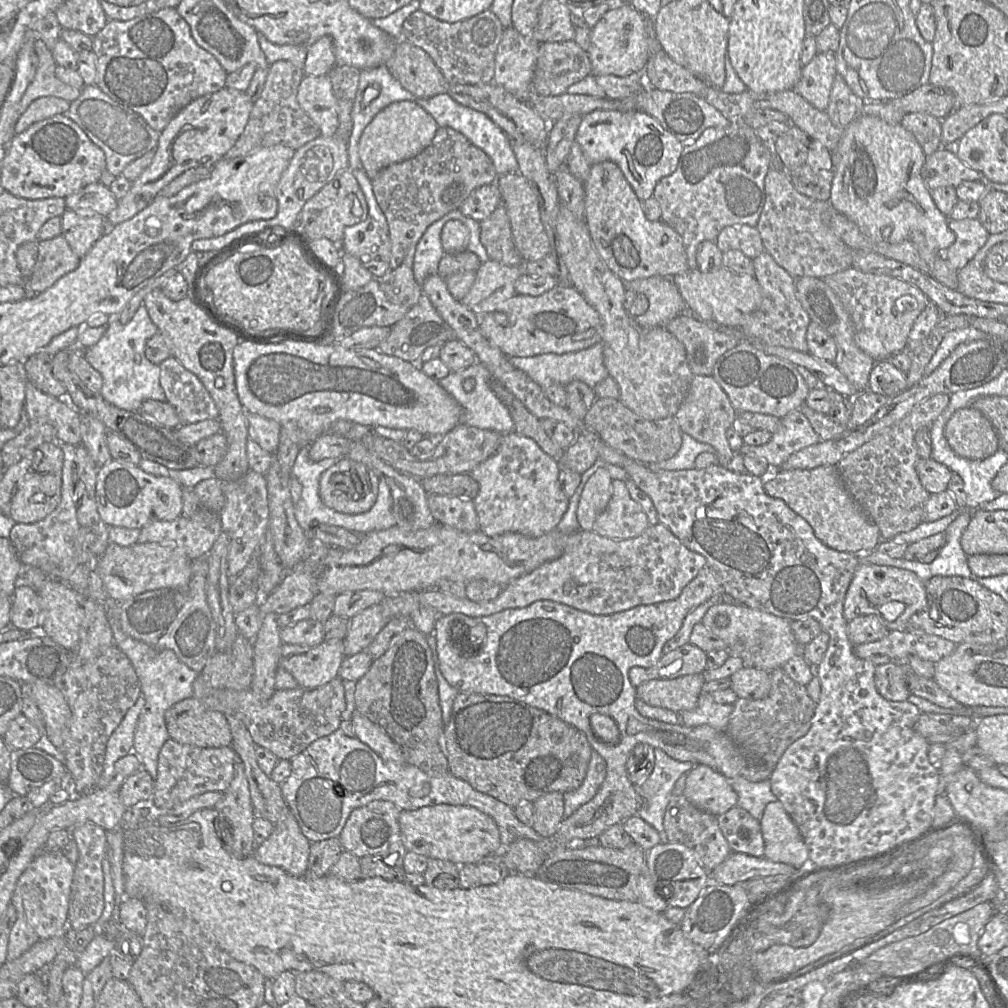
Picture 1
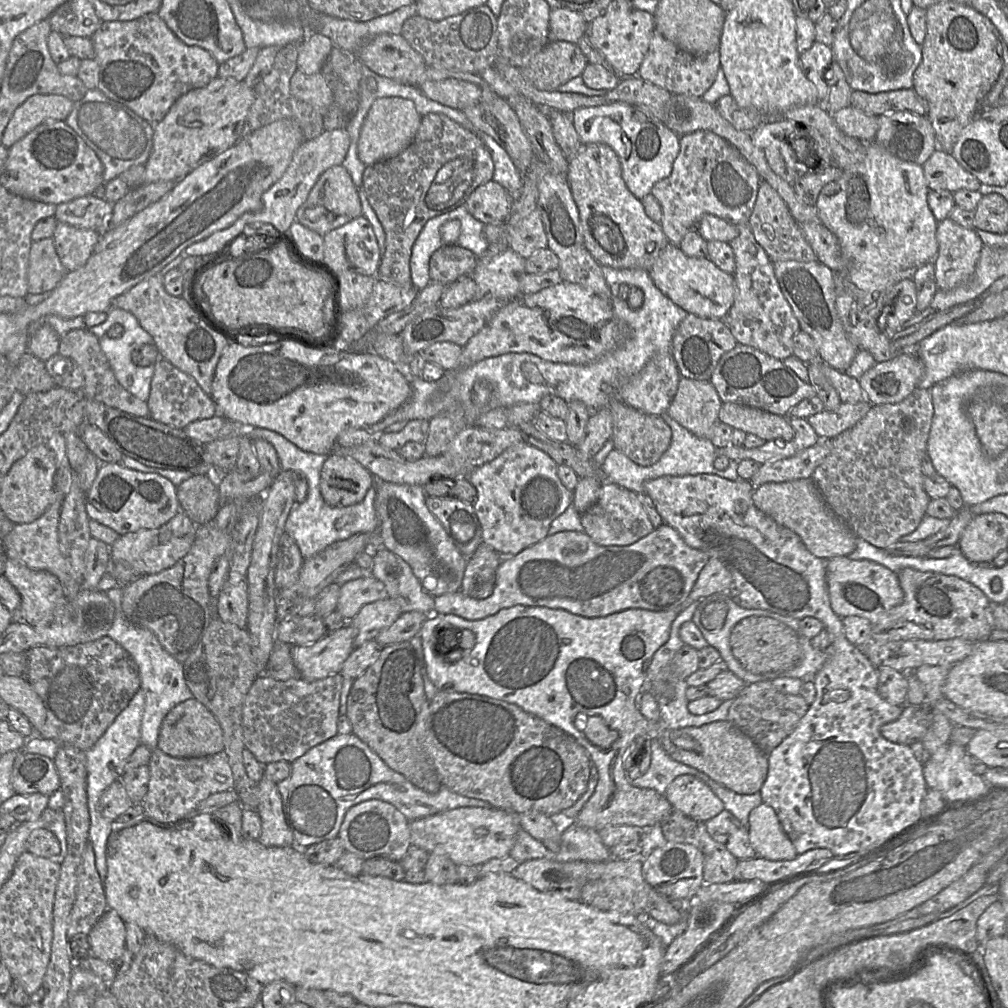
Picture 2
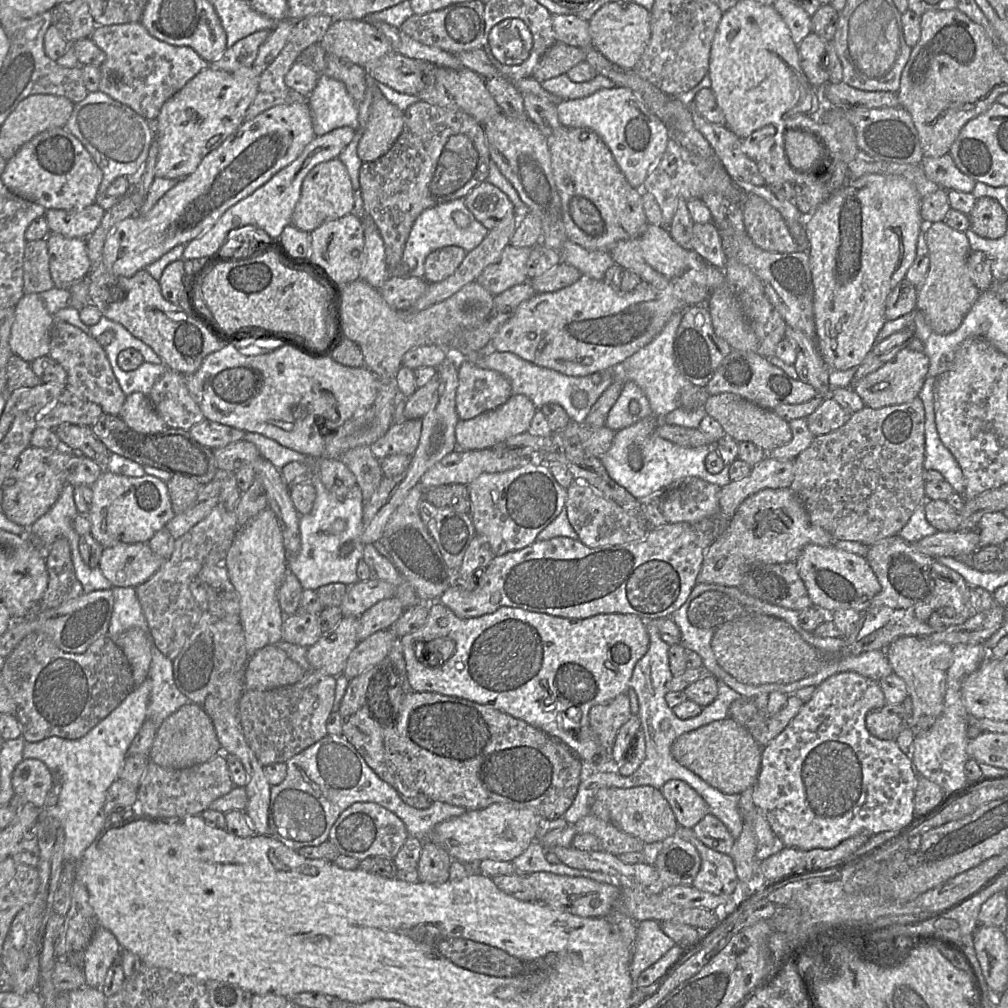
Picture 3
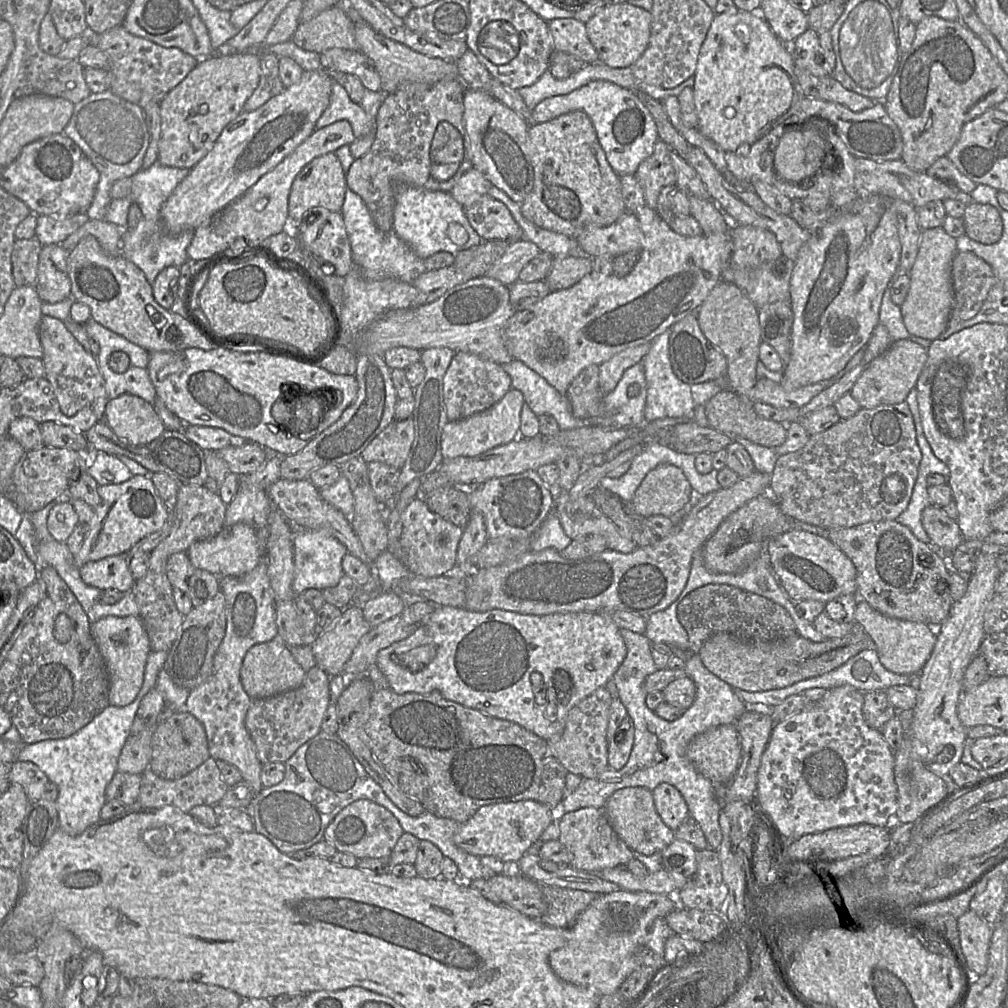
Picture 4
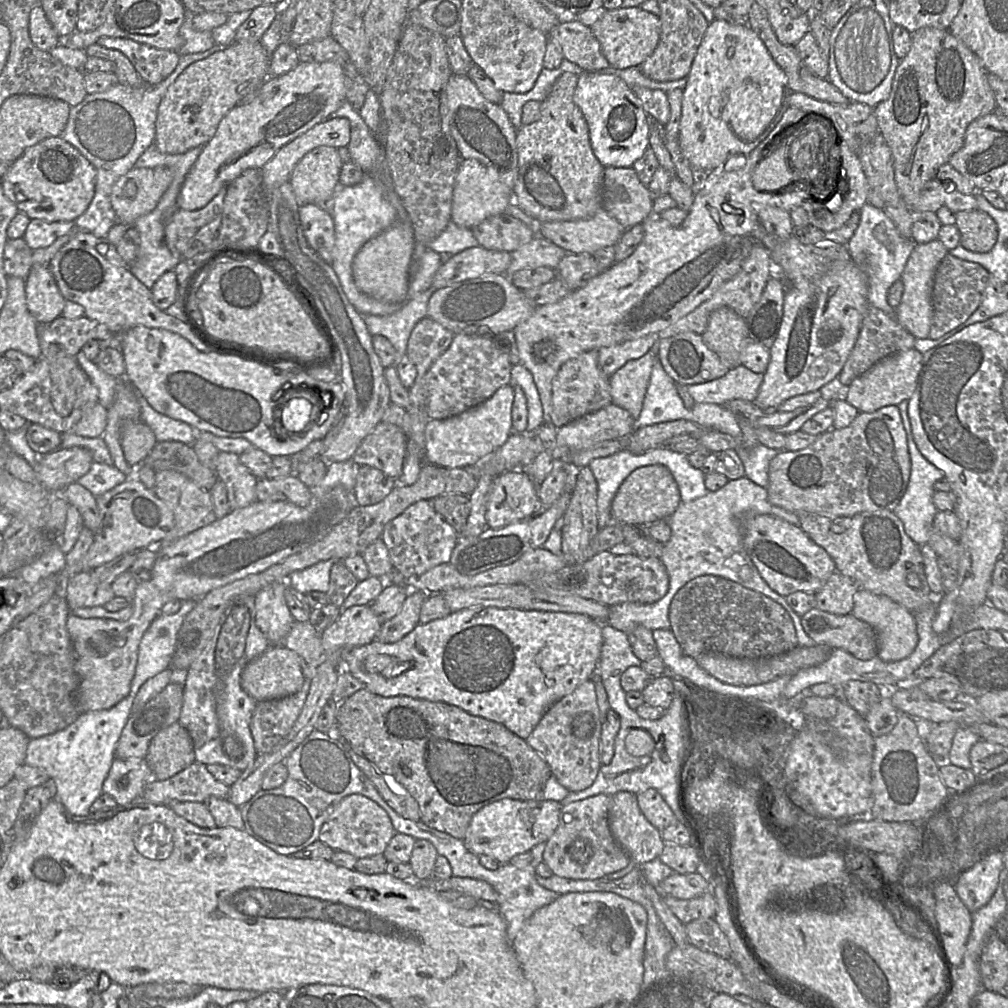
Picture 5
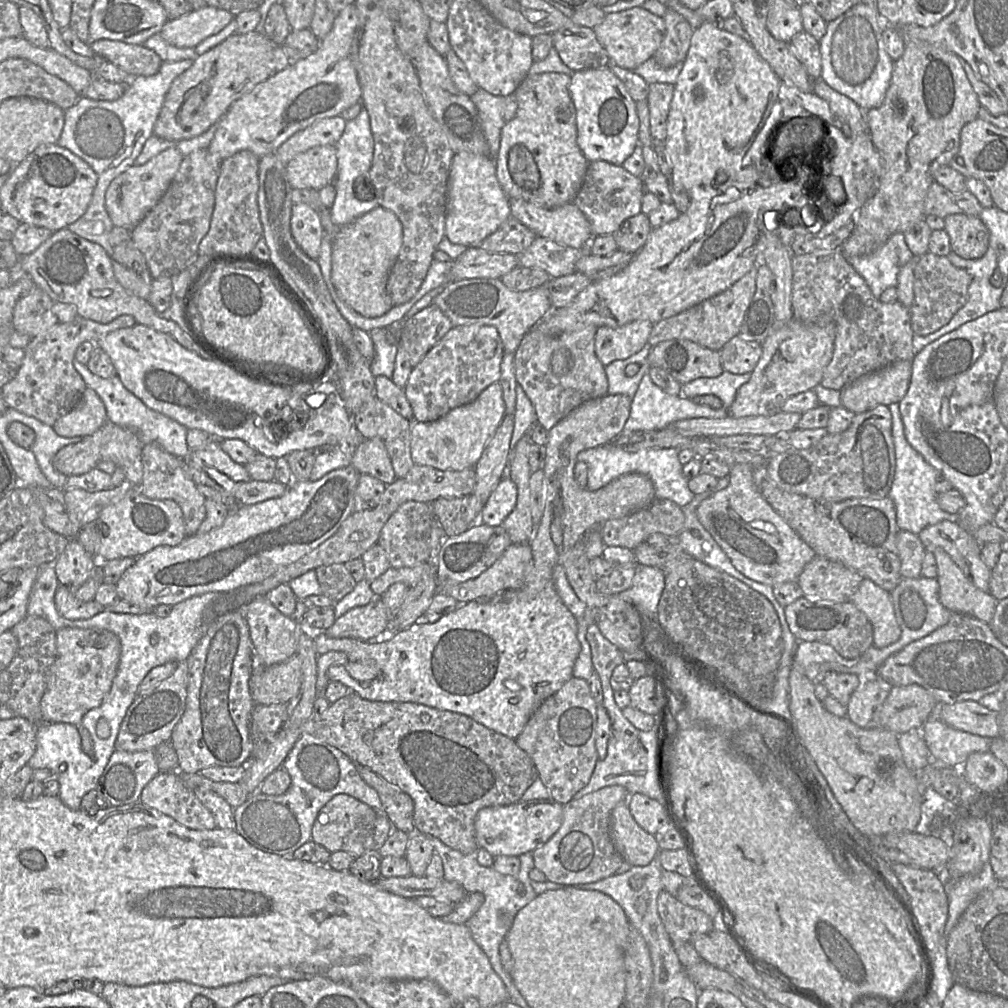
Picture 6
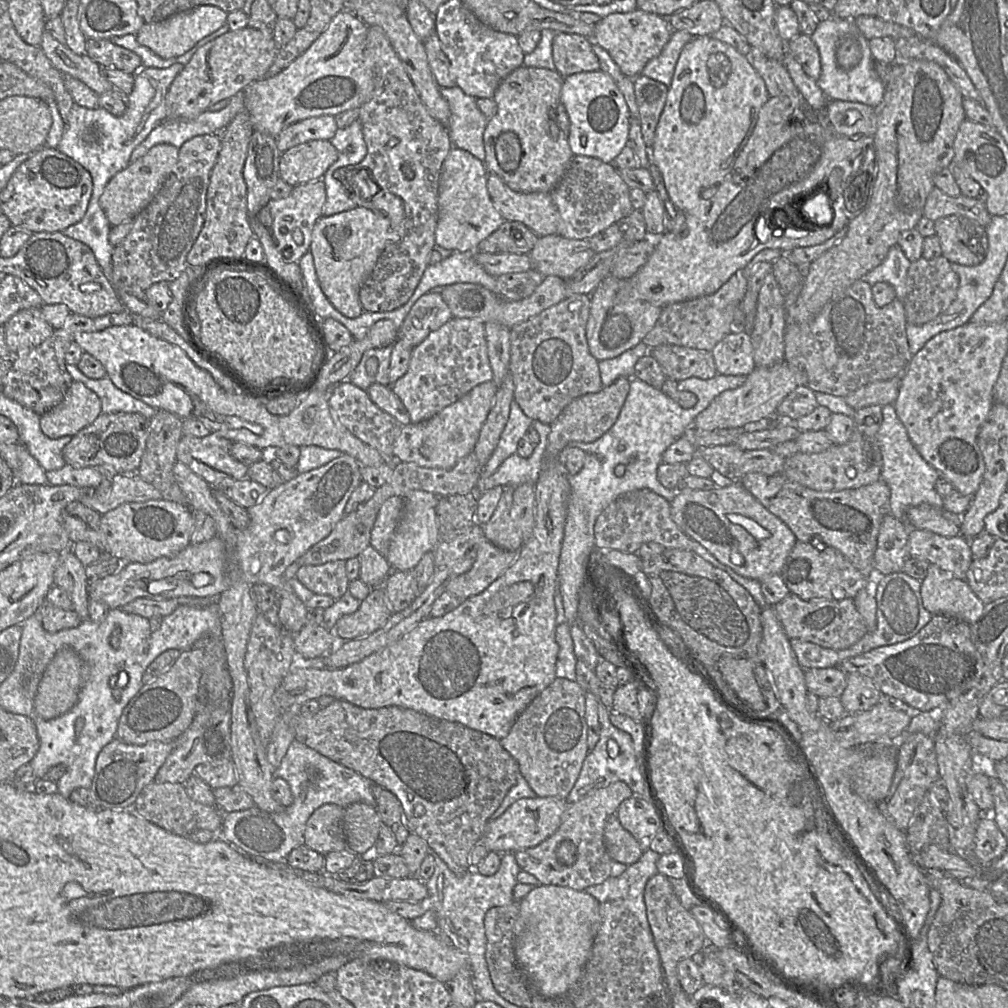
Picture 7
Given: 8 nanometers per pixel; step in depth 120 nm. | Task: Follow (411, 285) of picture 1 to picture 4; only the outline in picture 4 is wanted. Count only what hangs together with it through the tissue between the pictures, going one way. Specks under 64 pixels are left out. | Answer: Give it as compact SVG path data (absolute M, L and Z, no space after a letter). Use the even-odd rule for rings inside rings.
M461 80L440 81L432 85L411 82L385 96L374 119L374 142L370 150L355 159L346 173L347 188L357 193L368 207L377 228L392 232L398 189L403 186L450 192L459 178L473 168L470 139L463 120L463 95L466 85Z

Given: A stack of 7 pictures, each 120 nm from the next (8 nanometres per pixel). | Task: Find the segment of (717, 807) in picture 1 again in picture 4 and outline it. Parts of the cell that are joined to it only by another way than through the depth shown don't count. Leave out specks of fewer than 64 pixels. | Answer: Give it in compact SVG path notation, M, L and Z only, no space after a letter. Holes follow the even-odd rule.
M661 783L652 791L652 795L657 813L673 831L689 817L686 801L673 785Z

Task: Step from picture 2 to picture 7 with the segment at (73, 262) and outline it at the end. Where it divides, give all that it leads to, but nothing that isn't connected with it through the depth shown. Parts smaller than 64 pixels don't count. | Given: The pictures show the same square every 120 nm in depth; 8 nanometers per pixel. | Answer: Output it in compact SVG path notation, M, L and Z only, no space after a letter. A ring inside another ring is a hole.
M40 308L21 310L3 326L6 344L13 355L40 345L54 330L43 319Z

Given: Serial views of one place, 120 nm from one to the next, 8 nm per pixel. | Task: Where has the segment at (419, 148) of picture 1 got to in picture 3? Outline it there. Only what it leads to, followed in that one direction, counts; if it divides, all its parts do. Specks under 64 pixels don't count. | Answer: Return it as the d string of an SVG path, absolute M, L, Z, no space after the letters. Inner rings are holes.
M375 80L375 91L367 126L357 146L362 162L372 162L385 155L403 130L404 112L390 103Z

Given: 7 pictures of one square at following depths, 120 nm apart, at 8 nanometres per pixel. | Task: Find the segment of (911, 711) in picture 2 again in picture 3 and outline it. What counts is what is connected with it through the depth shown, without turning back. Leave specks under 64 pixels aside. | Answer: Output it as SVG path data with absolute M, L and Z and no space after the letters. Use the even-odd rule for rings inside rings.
M886 703L880 709L871 710L865 718L869 733L881 740L896 740L899 733L908 727L909 715L902 704Z

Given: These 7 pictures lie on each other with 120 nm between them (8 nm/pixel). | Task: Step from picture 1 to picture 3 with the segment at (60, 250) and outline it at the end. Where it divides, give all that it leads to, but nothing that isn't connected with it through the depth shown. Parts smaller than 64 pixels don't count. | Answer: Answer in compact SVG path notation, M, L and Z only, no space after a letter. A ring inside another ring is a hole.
M46 239L27 241L23 260L24 293L42 293L54 288Z

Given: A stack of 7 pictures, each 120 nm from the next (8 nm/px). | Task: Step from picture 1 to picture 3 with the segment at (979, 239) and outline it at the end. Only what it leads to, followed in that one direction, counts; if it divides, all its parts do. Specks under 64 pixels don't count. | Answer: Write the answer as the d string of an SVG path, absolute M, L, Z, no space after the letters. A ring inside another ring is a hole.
M945 221L926 225L924 238L929 251L929 270L921 287L917 289L916 310L924 314L929 327L937 334L946 335L958 328L973 303L980 295L980 291L973 283L968 269L967 257L971 252L967 236L963 232L949 227Z

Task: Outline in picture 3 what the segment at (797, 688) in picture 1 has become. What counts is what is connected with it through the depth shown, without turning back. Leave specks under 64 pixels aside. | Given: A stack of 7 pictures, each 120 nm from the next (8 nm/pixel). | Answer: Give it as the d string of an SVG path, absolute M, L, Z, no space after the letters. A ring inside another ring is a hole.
M789 695L785 705L773 716L760 713L753 699L740 697L729 708L729 717L745 727L755 741L765 747L778 736L798 714L803 702L795 695Z

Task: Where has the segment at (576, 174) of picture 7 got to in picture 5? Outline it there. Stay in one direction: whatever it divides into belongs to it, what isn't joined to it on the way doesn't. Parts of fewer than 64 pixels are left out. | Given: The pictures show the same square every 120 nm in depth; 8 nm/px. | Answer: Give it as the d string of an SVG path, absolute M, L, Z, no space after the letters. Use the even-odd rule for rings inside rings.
M605 167L602 209L625 229L643 223L652 213L652 195L632 167Z

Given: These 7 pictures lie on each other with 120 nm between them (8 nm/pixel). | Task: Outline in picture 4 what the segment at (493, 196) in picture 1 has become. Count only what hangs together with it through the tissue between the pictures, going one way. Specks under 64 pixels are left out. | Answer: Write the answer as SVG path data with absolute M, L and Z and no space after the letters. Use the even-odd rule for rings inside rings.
M489 194L465 208L471 227L483 241L501 240L508 243L524 238L524 232L505 204Z

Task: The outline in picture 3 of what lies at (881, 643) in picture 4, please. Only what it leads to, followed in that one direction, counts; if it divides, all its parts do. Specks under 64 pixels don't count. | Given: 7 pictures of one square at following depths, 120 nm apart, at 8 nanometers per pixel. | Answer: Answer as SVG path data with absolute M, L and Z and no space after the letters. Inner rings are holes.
M903 636L890 645L884 652L892 672L902 678L912 700L913 714L908 719L908 728L914 737L928 731L944 708L947 671L952 663L953 647L946 643L930 643L922 637Z

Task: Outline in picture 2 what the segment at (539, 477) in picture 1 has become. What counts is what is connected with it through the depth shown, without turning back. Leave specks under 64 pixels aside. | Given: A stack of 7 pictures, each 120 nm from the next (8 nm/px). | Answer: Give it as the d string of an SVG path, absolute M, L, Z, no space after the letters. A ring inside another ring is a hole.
M522 441L469 473L468 480L477 491L473 507L481 526L483 544L502 557L513 556L548 536L553 520L573 500L573 491L561 483L557 466L545 452Z

